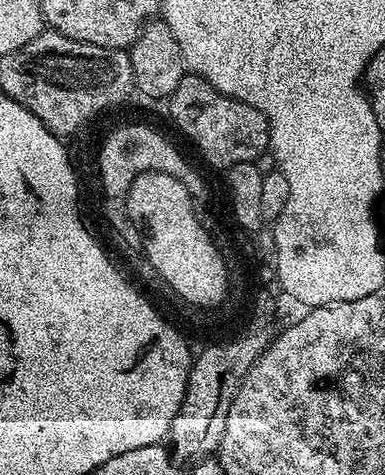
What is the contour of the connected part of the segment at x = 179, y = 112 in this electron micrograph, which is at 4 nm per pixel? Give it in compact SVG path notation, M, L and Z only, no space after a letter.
M184 73L181 84L166 99L165 106L176 128L203 153L211 166L226 168L242 162L258 163L259 157L268 153L271 137L265 116L257 108L217 92L200 74Z

